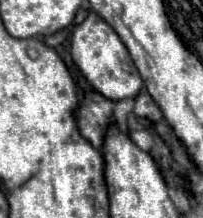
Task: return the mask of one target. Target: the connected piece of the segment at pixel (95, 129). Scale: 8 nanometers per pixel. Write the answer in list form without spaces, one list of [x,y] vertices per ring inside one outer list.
[[[93,92],[91,96],[87,96],[79,110],[77,110],[77,126],[81,130],[81,134],[97,148],[101,150],[105,134],[107,134],[107,126],[115,124],[113,120],[113,102],[105,100],[103,96],[97,96],[97,92]]]

